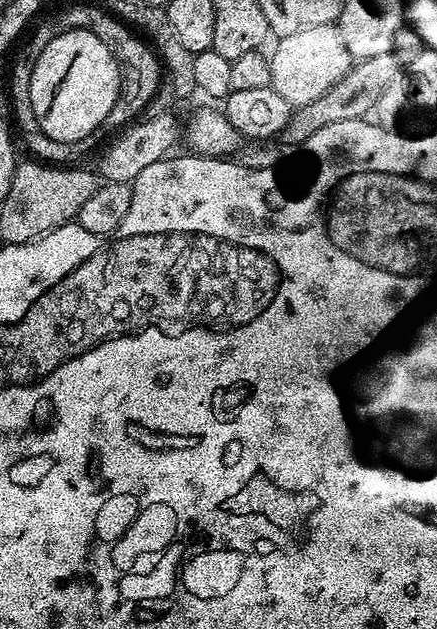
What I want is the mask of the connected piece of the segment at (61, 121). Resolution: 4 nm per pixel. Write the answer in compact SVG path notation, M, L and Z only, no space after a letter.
M67 29L62 32L40 51L35 65L30 66L31 81L25 97L27 101L31 100L31 113L46 140L80 143L98 125L102 126L109 111L113 111L116 99L121 96L121 70L109 47L105 47L105 43L97 39L97 35L87 29Z

